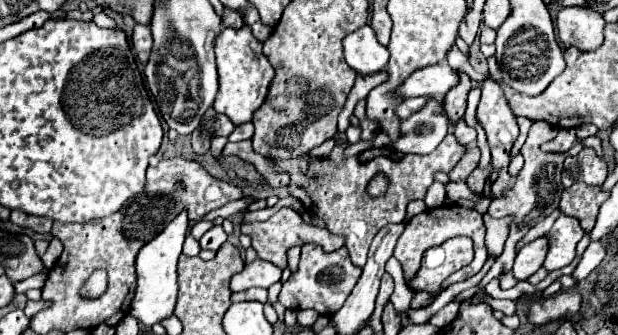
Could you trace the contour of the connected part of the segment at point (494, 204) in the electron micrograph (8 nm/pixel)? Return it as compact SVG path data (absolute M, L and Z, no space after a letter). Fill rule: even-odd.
M539 121L539 123L533 123L533 125L531 125L529 137L527 137L525 145L521 147L521 155L525 157L525 165L523 165L523 169L519 171L519 175L515 177L515 185L511 185L507 191L503 191L501 197L493 197L493 199L491 199L491 205L489 205L489 211L487 211L487 213L489 213L491 217L497 217L497 219L501 219L501 217L511 217L513 221L511 221L511 225L509 225L509 237L507 237L507 241L505 241L505 251L495 259L495 263L491 265L491 269L487 271L487 275L481 279L481 281L483 281L483 287L485 287L491 279L495 279L495 277L499 277L499 275L511 271L513 259L515 259L515 245L517 245L517 241L519 241L533 225L537 225L537 223L543 221L547 215L551 215L551 213L557 209L557 205L559 205L559 197L561 197L561 193L563 193L563 185L561 185L563 159L565 159L569 153L579 153L579 151L583 149L583 145L578 141L572 149L567 152L543 153L543 151L539 149L539 143L553 139L553 137L557 135L557 131L559 131L559 129L557 129L555 125L547 125L545 121Z

